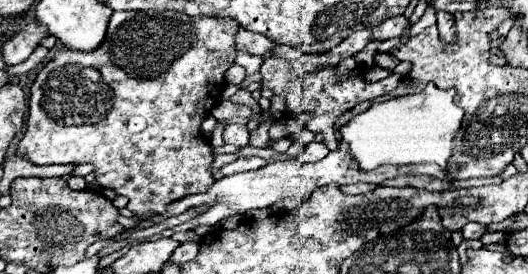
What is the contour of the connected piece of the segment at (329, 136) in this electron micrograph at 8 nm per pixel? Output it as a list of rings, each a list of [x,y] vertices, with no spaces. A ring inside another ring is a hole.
[[[277,56],[265,58],[259,72],[263,76],[261,86],[273,90],[279,96],[285,96],[288,116],[301,120],[305,124],[305,128],[309,128],[315,134],[321,132],[323,134],[323,142],[329,150],[338,149],[335,123],[342,114],[352,109],[361,100],[372,100],[391,92],[391,90],[395,90],[401,78],[403,78],[400,74],[392,73],[383,80],[374,83],[365,82],[363,74],[359,70],[353,70],[346,76],[348,80],[338,82],[335,79],[339,79],[340,76],[336,73],[337,68],[335,66],[319,68],[319,70],[315,70],[311,74],[297,76],[295,72],[291,72],[291,68],[287,68],[287,60],[277,58]],[[309,120],[311,120],[311,124],[309,124]]]

